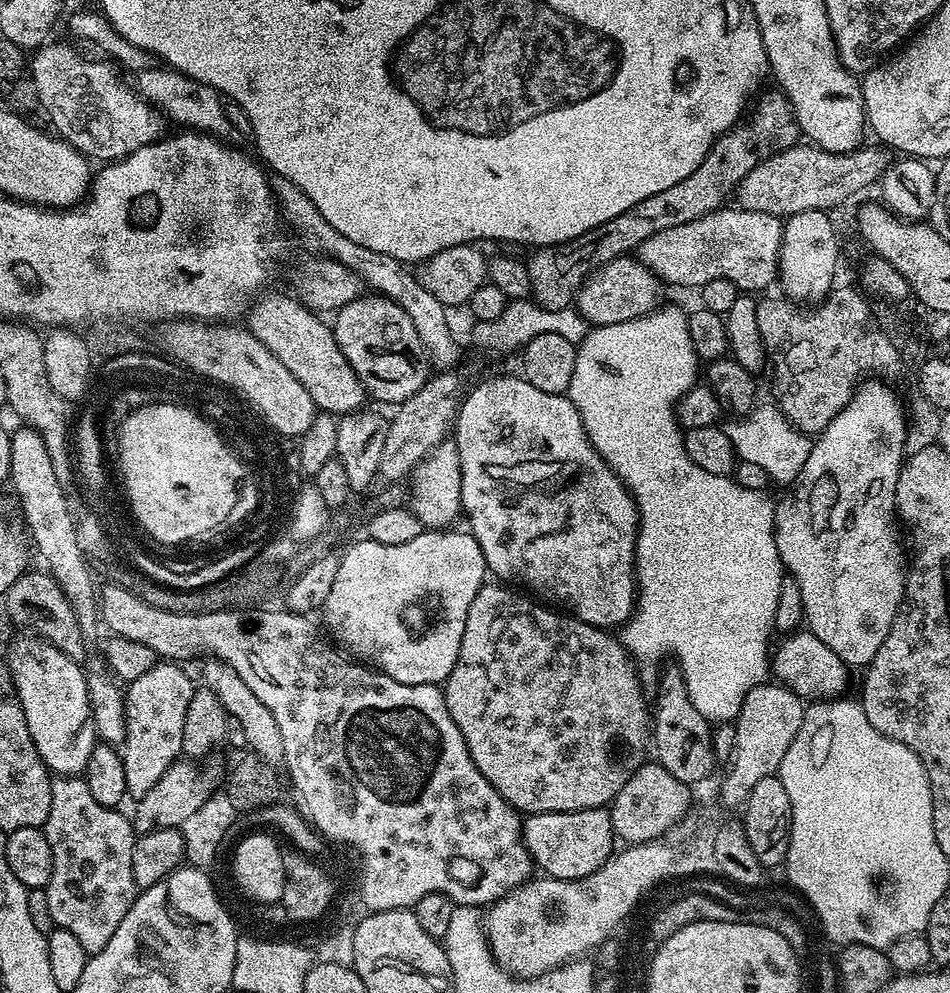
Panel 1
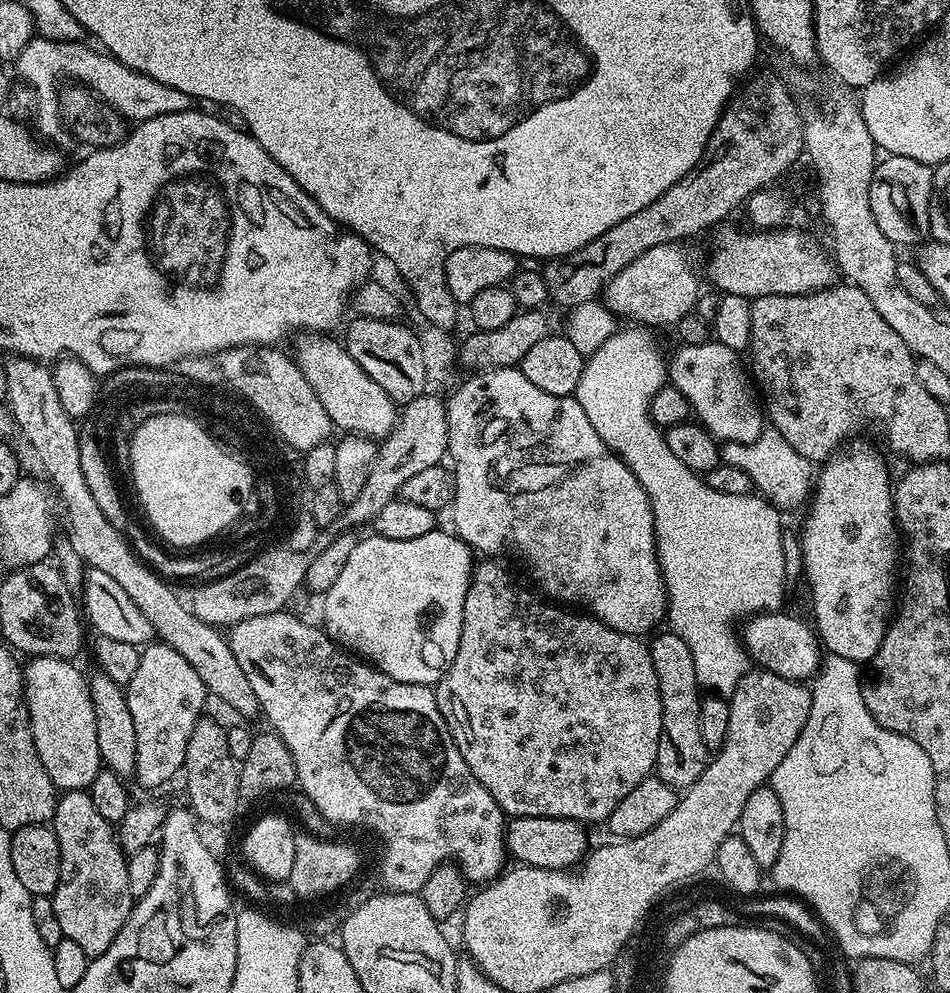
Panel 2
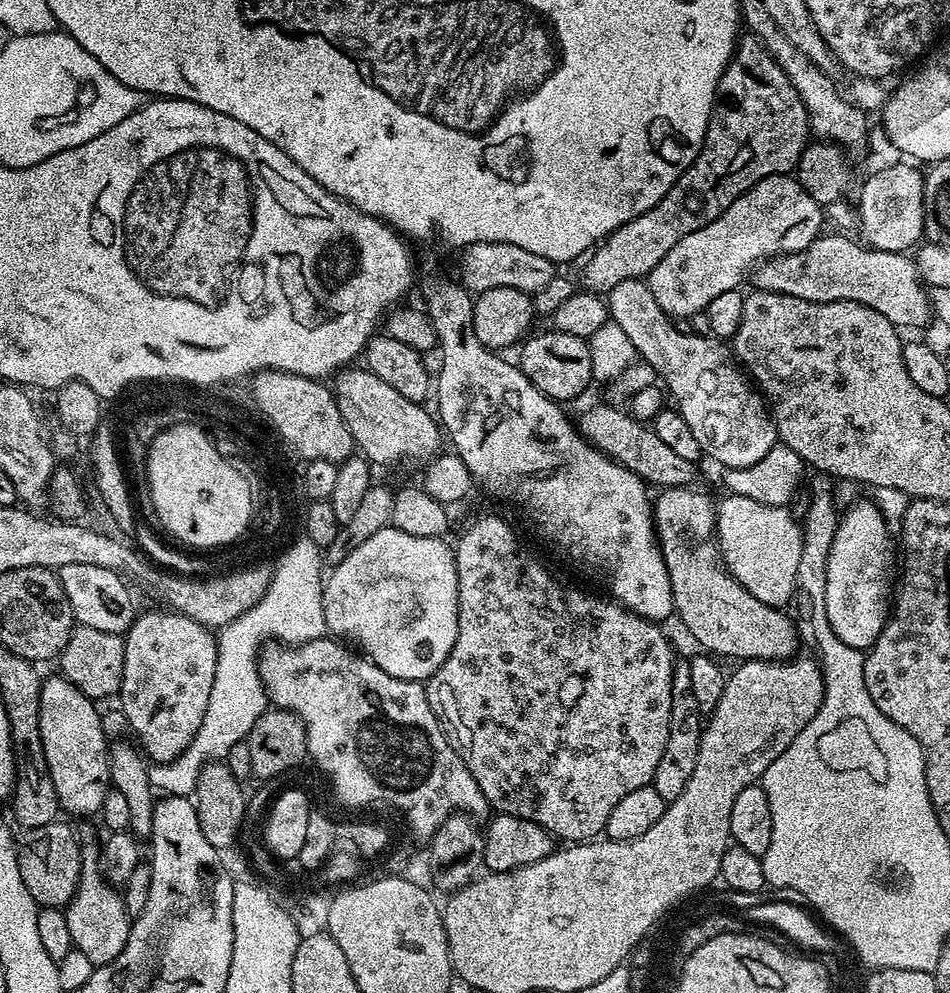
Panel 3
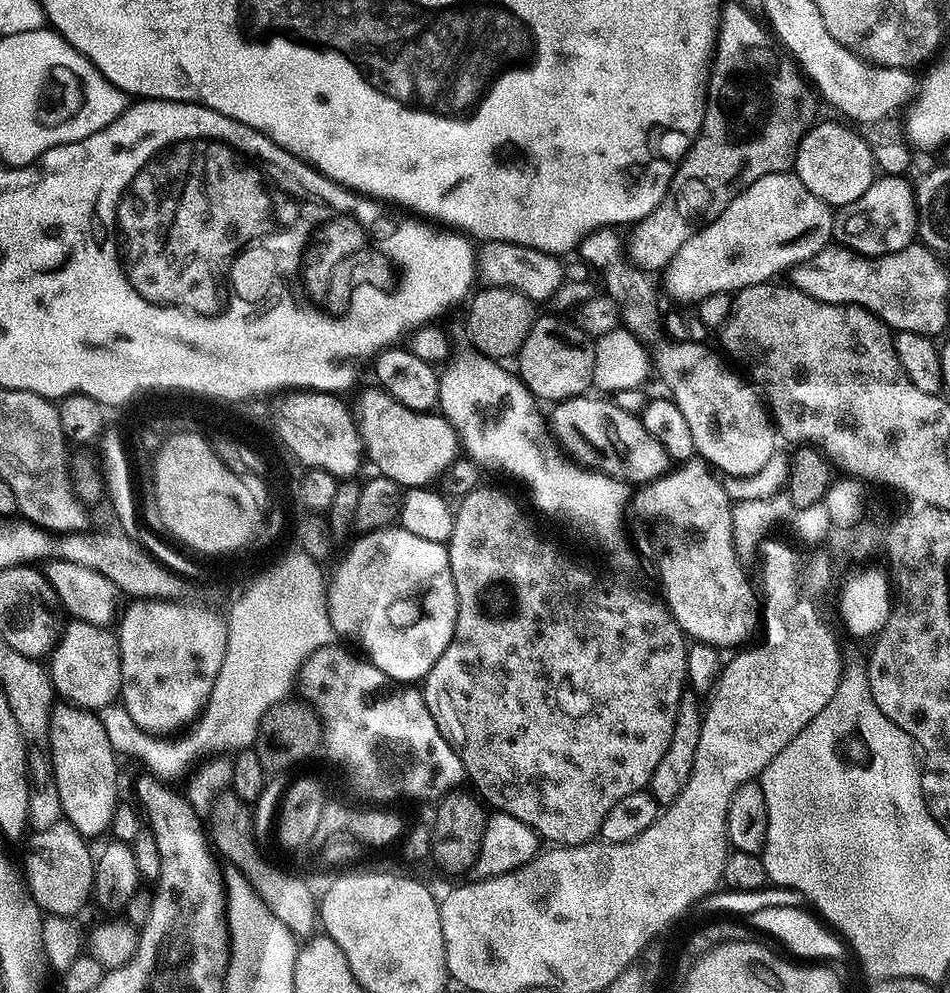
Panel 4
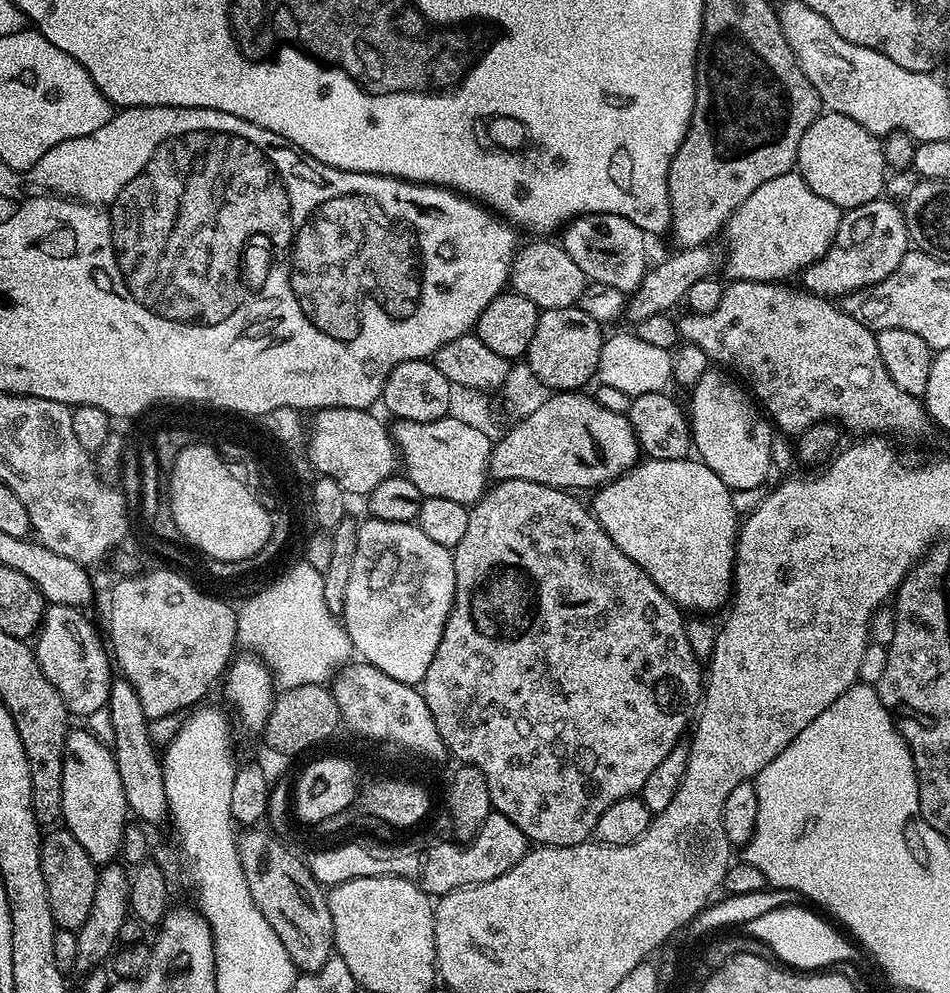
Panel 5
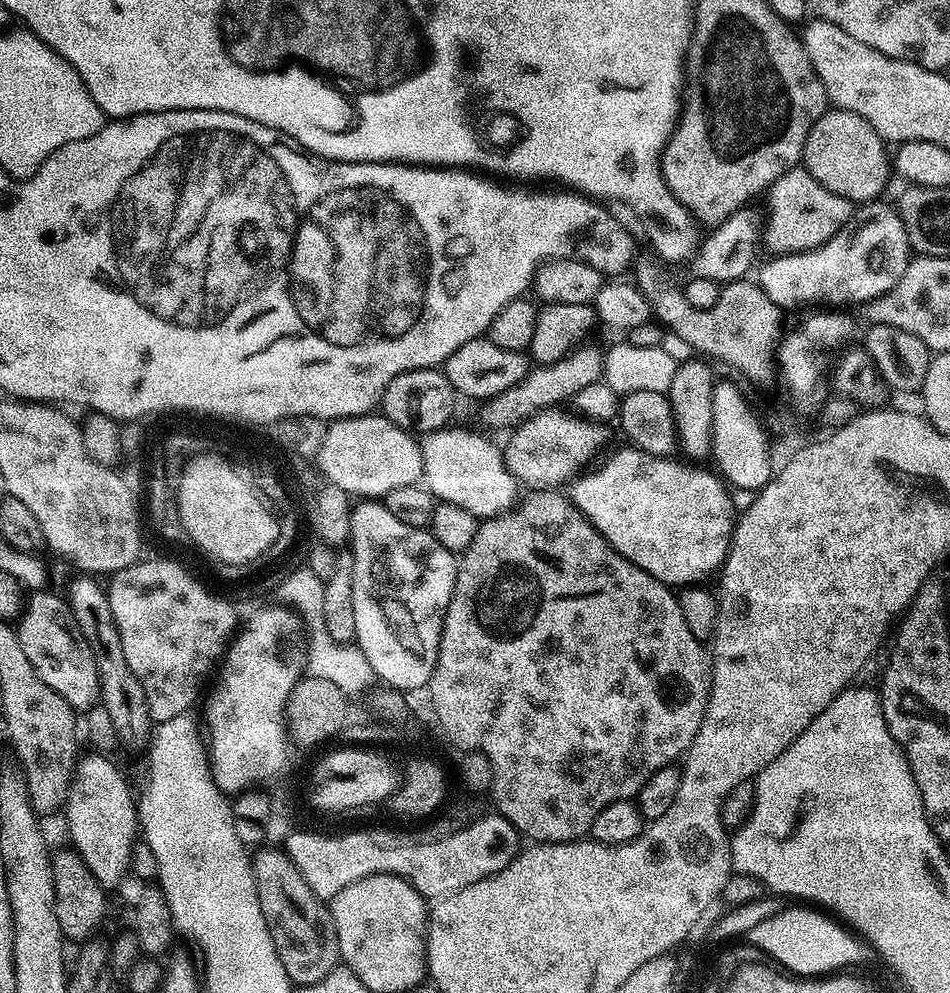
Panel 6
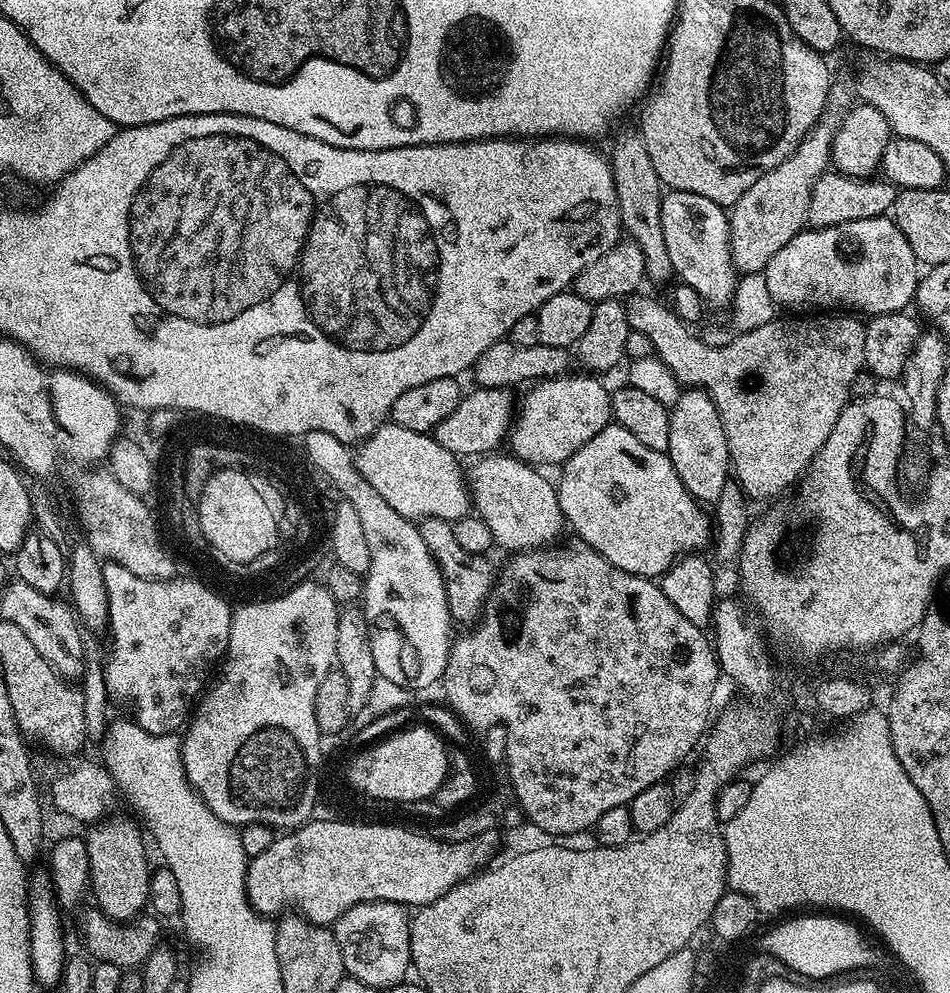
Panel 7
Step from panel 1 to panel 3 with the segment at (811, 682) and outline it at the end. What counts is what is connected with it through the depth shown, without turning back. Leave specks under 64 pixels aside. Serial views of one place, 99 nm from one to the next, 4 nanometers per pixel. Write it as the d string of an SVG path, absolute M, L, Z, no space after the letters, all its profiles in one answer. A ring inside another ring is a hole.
M665 487L654 500L656 539L670 574L675 615L705 653L733 656L736 662L793 659L798 637L791 615L754 598L726 571L716 538L716 504L698 489Z

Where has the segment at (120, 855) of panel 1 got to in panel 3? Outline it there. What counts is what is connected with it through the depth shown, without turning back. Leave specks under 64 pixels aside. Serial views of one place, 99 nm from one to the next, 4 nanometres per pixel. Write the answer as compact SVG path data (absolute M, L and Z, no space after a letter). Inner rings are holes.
M87 842L81 843L80 881L76 887L74 898L68 904L68 907L64 909L64 913L66 914L66 922L70 925L70 938L72 939L73 949L86 954L86 958L90 958L93 966L114 962L114 958L118 958L118 954L122 954L122 948L126 946L126 940L128 938L130 917L124 905L121 889L109 884L107 878L104 876L102 852L97 845L95 848L94 845L87 844Z

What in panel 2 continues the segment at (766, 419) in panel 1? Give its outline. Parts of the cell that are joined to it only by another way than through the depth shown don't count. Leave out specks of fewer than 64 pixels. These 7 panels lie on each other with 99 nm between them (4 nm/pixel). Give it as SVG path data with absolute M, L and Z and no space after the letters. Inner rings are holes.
M771 426L765 427L764 433L749 444L725 443L722 448L722 460L723 463L738 467L749 474L755 491L780 510L796 508L800 503L803 505L814 484L813 461L798 454L798 450L794 450L794 446L790 446L790 442L782 438L780 431Z

